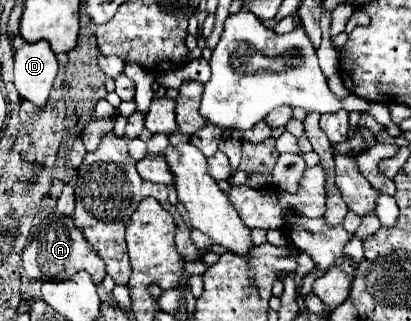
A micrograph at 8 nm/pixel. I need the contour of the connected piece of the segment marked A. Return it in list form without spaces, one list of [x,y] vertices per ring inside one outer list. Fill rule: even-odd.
[[[42,217],[38,227],[34,227],[34,235],[30,237],[30,243],[26,245],[26,251],[22,253],[22,269],[30,279],[38,281],[60,281],[70,279],[70,275],[76,275],[78,271],[88,271],[94,283],[102,283],[104,279],[104,263],[100,257],[90,249],[84,235],[74,227],[70,217]],[[62,221],[62,223],[58,223]],[[34,243],[34,257],[28,253],[28,247]]]

